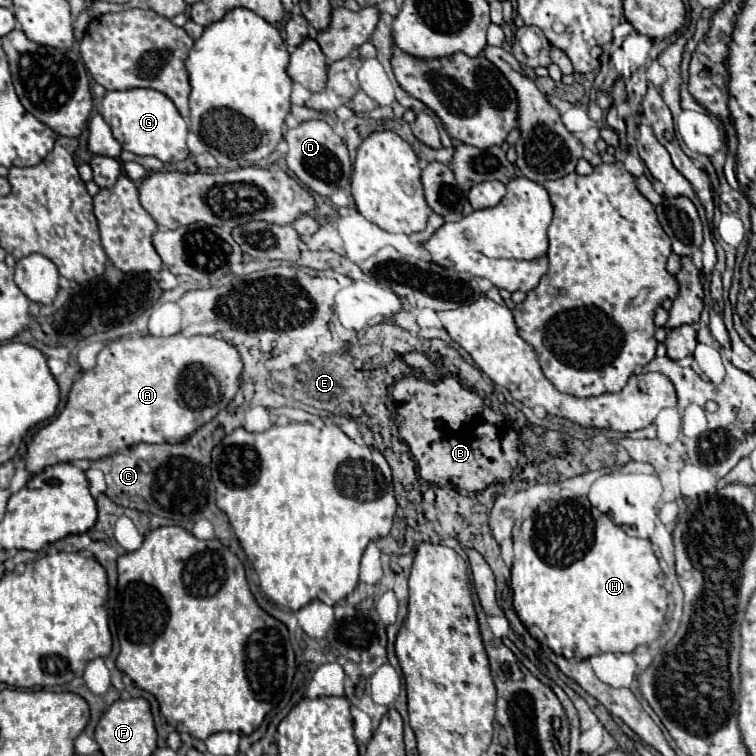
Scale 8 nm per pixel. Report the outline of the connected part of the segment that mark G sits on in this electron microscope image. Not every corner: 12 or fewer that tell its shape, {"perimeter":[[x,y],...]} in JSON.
{"perimeter":[[153,89],[107,91],[101,115],[123,149],[189,157],[187,125]]}

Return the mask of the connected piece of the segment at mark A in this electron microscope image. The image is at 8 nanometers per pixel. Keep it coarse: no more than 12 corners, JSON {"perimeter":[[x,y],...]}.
{"perimeter":[[137,333],[99,351],[31,473],[179,443],[231,403],[215,335]]}

